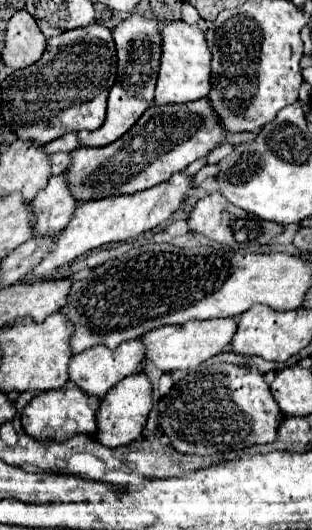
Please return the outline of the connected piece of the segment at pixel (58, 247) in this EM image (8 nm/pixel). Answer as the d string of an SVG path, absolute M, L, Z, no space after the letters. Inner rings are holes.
M176 172L166 184L158 184L158 186L144 190L144 192L110 196L110 198L102 198L102 200L90 200L86 204L82 202L76 208L70 224L58 234L54 248L50 248L50 252L44 256L42 264L38 264L38 268L32 268L28 272L28 276L30 278L50 276L62 264L68 264L74 258L78 258L90 250L96 250L108 242L130 240L130 238L146 232L150 228L160 226L162 222L166 222L170 218L170 214L180 206L180 202L188 194L190 180L192 180L192 176L186 176L184 172Z

